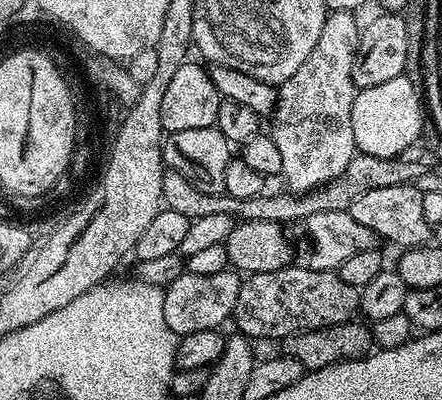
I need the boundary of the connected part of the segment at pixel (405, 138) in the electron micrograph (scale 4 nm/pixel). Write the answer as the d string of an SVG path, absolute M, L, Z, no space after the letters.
M404 76L385 80L385 84L376 84L356 93L351 127L358 153L389 158L408 153L406 150L418 140L423 130L423 102L419 99L419 89L416 83Z

